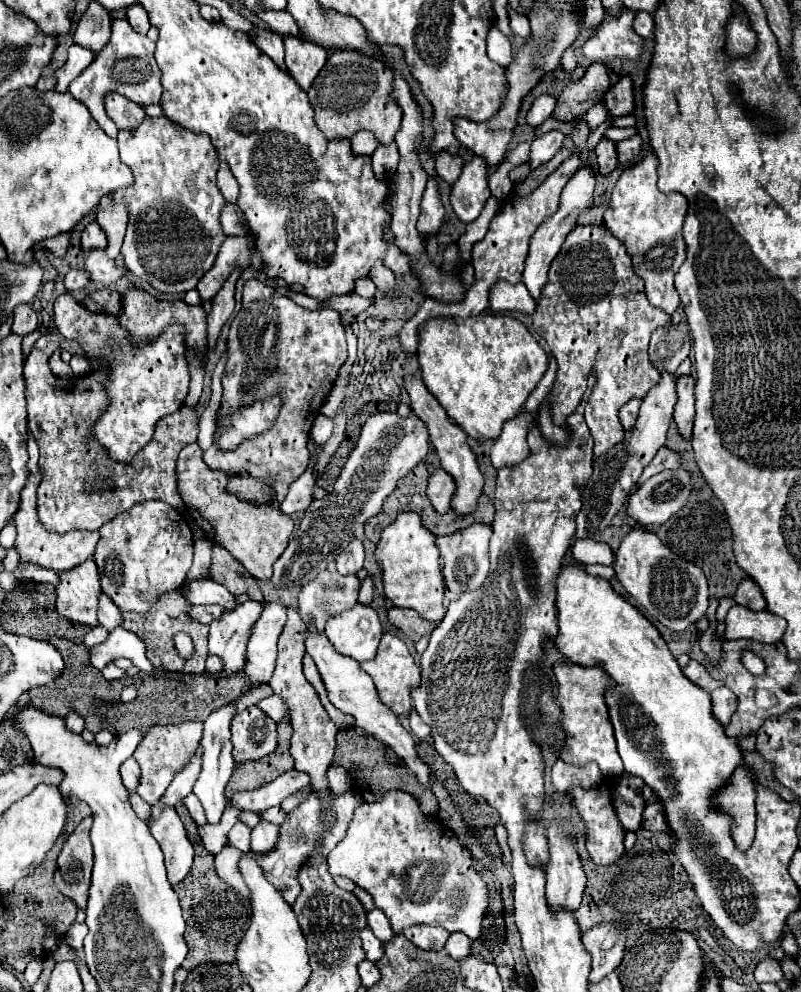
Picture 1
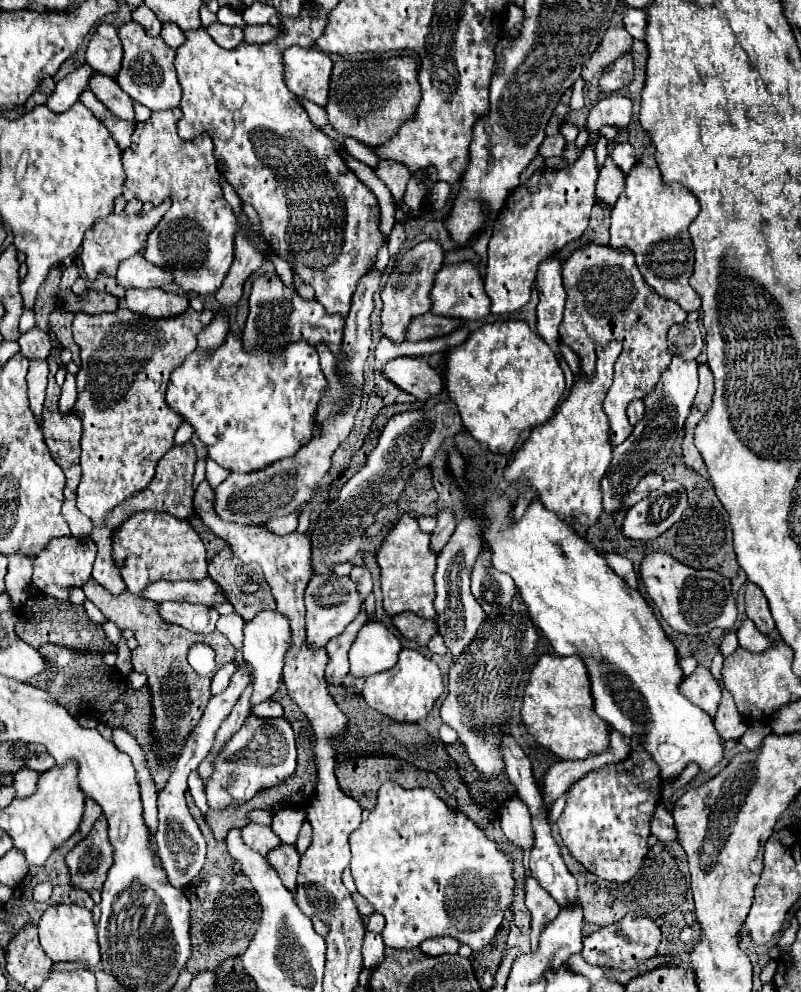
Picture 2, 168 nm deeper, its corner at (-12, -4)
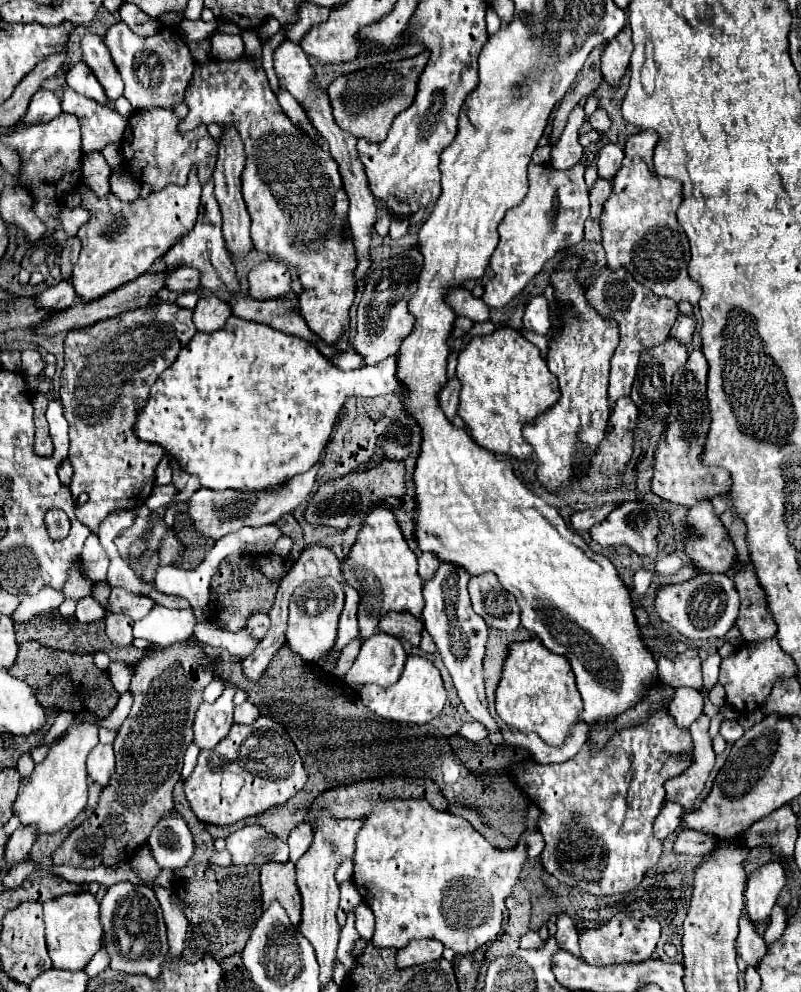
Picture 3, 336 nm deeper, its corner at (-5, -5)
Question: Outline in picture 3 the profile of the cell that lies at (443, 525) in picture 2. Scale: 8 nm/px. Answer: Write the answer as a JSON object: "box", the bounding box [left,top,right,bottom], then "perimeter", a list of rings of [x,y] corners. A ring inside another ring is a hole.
{"box":[419,552,437,580],"perimeter":[[[421,552],[419,554],[419,574],[423,576],[423,580],[429,580],[433,576],[433,572],[437,570],[437,556],[433,552]]]}

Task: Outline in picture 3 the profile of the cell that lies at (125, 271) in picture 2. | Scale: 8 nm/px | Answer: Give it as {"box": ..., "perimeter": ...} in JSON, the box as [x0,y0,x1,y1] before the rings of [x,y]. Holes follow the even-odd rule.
{"box":[163,268,199,292],"perimeter":[[[177,268],[171,272],[163,274],[165,278],[165,288],[173,290],[173,292],[191,292],[199,288],[199,276],[197,270],[193,268]]]}

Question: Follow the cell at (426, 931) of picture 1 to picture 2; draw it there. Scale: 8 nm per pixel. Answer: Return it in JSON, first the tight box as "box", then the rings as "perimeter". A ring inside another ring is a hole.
{"box":[420,937,460,957],"perimeter":[[[432,937],[426,939],[424,943],[420,943],[420,951],[428,957],[436,957],[436,955],[444,955],[444,953],[456,953],[460,947],[460,943],[452,937]]]}

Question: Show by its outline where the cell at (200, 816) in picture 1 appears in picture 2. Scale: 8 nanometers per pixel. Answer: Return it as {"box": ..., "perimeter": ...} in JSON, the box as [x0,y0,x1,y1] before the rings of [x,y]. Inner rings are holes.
{"box":[206,715,296,809],"perimeter":[[[250,715],[246,719],[244,727],[240,727],[240,731],[236,731],[232,735],[232,739],[222,747],[220,755],[216,755],[212,779],[208,779],[208,783],[206,783],[208,805],[212,809],[240,807],[246,801],[250,801],[254,795],[258,795],[260,791],[270,789],[270,787],[278,787],[280,783],[290,779],[294,775],[294,771],[296,771],[296,743],[294,743],[294,731],[292,731],[290,723],[284,717],[280,717],[280,719],[260,719],[260,717]]]}

